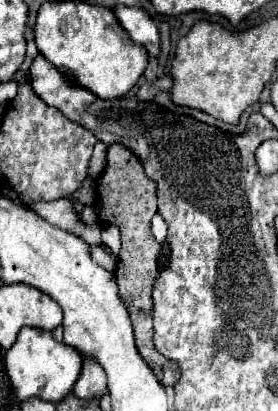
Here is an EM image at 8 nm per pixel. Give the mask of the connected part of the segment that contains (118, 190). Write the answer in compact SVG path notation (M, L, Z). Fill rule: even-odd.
M119 144L109 146L107 168L101 174L101 178L97 180L95 208L97 208L101 222L115 224L121 230L121 252L119 252L115 276L117 276L121 300L125 300L125 304L129 308L129 318L131 318L131 324L135 330L137 350L139 350L141 358L145 358L145 362L151 366L153 374L157 376L157 380L161 380L161 384L165 388L175 386L179 380L179 366L155 350L153 340L151 340L153 338L153 322L151 322L151 316L147 314L147 310L153 308L151 290L153 290L153 280L157 278L157 272L159 272L157 258L159 258L159 250L161 250L161 246L153 240L151 230L149 230L151 218L157 212L155 182L145 176L143 166L137 160L137 156Z

